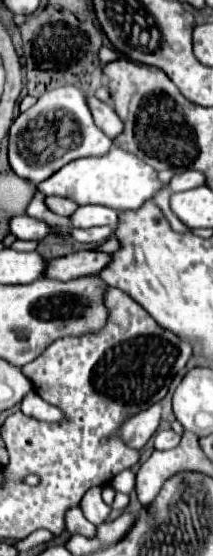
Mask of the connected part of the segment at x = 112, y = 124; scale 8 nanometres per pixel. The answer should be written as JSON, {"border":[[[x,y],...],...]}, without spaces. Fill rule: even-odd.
{"border":[[[88,97],[88,105],[92,107],[92,115],[94,115],[94,121],[96,125],[110,137],[110,139],[116,139],[122,131],[124,131],[124,123],[122,119],[116,115],[116,111],[102,103],[100,99],[96,97]]]}

